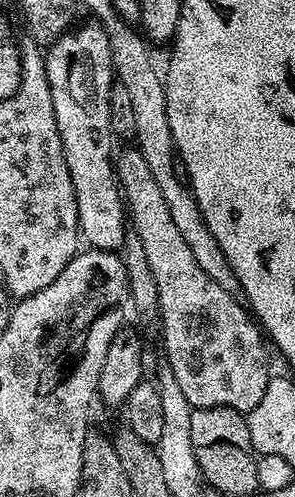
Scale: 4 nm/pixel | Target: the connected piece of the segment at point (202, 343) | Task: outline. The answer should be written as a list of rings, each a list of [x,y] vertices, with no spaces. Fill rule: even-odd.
[[[136,148],[125,150],[122,154],[120,151],[115,158],[115,173],[127,203],[128,219],[139,232],[139,240],[143,240],[143,252],[147,252],[147,264],[151,264],[151,276],[155,276],[155,284],[159,288],[157,308],[161,318],[161,342],[165,345],[164,361],[174,373],[180,391],[193,408],[222,406],[248,415],[255,404],[263,400],[263,392],[267,392],[271,377],[269,354],[265,351],[267,342],[261,327],[251,317],[250,311],[240,301],[236,302],[238,299],[234,295],[219,288],[219,284],[215,284],[203,268],[199,268],[187,240],[183,240],[183,232],[179,232],[171,216],[171,208],[167,208],[167,200],[163,200],[163,192],[159,192],[159,180],[155,180],[147,160],[143,160],[143,152]]]

